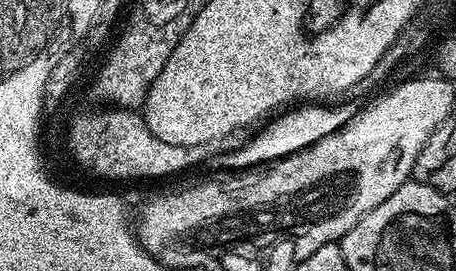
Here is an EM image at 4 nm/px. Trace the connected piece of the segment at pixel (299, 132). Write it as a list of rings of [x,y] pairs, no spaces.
[[[348,100],[337,102],[340,103],[338,105],[305,103],[289,108],[277,114],[272,120],[269,120],[260,129],[263,130],[248,143],[238,149],[220,154],[213,159],[212,163],[218,168],[216,170],[229,173],[237,170],[246,170],[250,167],[263,166],[277,159],[282,159],[284,156],[291,155],[294,152],[300,152],[315,144],[316,141],[323,140],[324,137],[328,137],[338,131],[355,116],[359,110],[359,106],[346,101]]]

